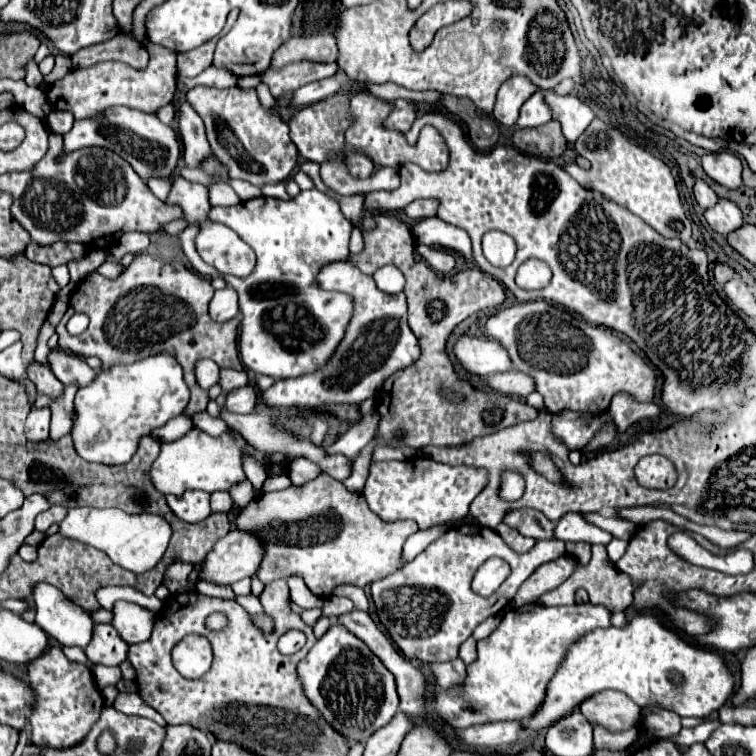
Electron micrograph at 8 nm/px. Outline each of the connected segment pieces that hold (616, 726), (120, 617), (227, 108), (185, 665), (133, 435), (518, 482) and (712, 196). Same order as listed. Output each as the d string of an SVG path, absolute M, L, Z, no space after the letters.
M613 690L587 698L579 706L579 710L591 724L603 726L605 730L611 732L623 732L633 728L639 722L639 714L641 714L641 708L635 706L631 698Z
M117 602L113 606L111 626L119 632L119 636L127 644L137 644L137 642L145 642L151 636L155 618L157 616L143 606L131 602Z
M195 86L187 92L187 102L205 122L213 154L227 168L229 178L241 178L255 186L289 178L297 164L297 148L289 138L289 126L277 114L263 110L255 90Z
M187 636L173 648L173 664L185 678L199 678L211 666L211 644L203 636Z
M169 354L149 356L135 364L113 366L111 370L103 372L103 378L101 376L95 378L95 384L89 384L85 386L85 390L77 390L75 394L74 408L77 410L78 417L71 433L73 442L75 442L75 450L87 462L125 464L135 454L139 438L149 434L153 428L163 426L167 420L183 414L187 402L189 402L189 388L183 382L183 370L177 364L177 360Z
M505 472L503 474L503 480L501 480L501 498L505 498L505 500L521 498L523 488L525 488L525 482L523 482L523 478L519 474L515 474L515 472Z
M697 180L697 182L695 182L693 194L695 194L695 200L697 200L697 204L701 206L701 210L707 210L707 208L715 206L715 202L719 200L717 194L711 190L711 186L705 184L703 180Z

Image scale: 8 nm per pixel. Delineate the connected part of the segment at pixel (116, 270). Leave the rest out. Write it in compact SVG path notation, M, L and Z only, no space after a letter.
M107 260L103 266L99 266L99 274L107 276L107 278L117 278L121 272L125 270L125 266L113 262L113 260Z

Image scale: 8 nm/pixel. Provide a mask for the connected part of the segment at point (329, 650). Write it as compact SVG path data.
M333 624L323 638L317 640L309 654L299 662L297 676L309 702L333 730L347 738L349 744L365 742L373 732L385 726L399 708L393 674L385 670L383 662L379 662L379 658L375 658L375 654L341 624Z

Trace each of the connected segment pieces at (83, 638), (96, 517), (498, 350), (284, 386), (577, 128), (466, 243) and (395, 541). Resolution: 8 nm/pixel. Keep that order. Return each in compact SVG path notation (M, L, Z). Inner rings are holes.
M39 582L33 586L33 600L37 606L35 624L63 646L85 648L93 634L93 620L87 610L75 606L61 590Z
M71 508L59 524L59 534L107 552L115 564L139 574L151 570L161 560L171 538L171 526L163 516L146 512L130 515L117 508Z
M463 334L453 346L453 354L457 356L457 362L475 376L487 378L511 370L511 360L497 340Z
M349 262L327 264L317 274L317 286L321 290L345 292L353 298L355 310L351 322L345 330L343 342L339 342L339 350L323 368L315 370L315 374L303 374L299 378L275 380L269 390L261 392L263 404L269 408L313 408L335 402L359 404L373 398L389 376L411 366L421 354L419 342L407 324L407 300L403 292L381 292L371 276L363 274Z
M543 90L543 96L545 96L547 106L551 108L553 120L561 124L563 136L569 142L575 142L595 118L591 108L583 104L577 96L559 96L551 90Z
M429 218L429 220L419 220L413 228L411 228L413 236L417 242L427 244L431 248L441 246L441 248L449 248L459 252L465 262L473 264L473 256L471 256L471 240L469 234L461 228L455 228L451 224L445 224L439 218Z
M325 472L303 486L265 492L259 498L253 498L239 512L235 524L243 532L259 536L263 542L265 554L255 574L263 584L301 576L307 588L319 598L331 596L331 590L337 584L347 582L365 588L403 568L405 538L417 532L417 524L411 520L383 522L377 514L371 514L363 494L349 492Z

